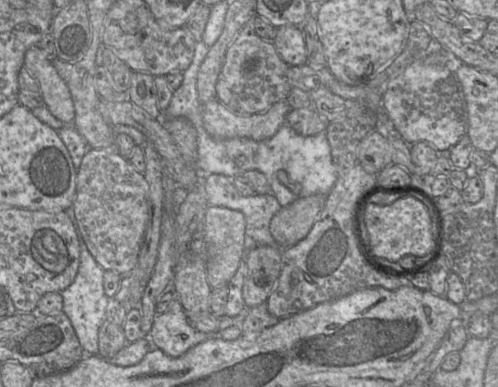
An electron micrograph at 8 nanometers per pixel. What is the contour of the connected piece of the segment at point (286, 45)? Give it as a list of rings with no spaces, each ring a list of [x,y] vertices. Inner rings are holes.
[[[292,25],[278,27],[272,43],[288,66],[295,67],[307,64],[305,40],[299,27]]]

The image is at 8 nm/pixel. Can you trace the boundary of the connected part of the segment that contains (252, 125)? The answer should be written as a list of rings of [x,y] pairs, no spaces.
[[[217,99],[202,106],[203,126],[216,139],[249,138],[262,141],[272,137],[286,122],[291,110],[286,100],[279,101],[264,112],[245,115],[228,109]]]

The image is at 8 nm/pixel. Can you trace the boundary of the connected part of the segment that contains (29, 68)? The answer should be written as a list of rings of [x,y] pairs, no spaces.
[[[32,47],[25,53],[23,69],[38,82],[44,107],[56,119],[71,125],[75,117],[71,93],[51,61],[37,47]]]

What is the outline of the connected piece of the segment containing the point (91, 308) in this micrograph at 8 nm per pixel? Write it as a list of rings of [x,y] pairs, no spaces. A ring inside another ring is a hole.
[[[77,222],[72,223],[80,246],[80,264],[72,284],[61,292],[63,313],[69,318],[83,351],[97,355],[98,332],[105,321],[106,309],[110,300],[104,293],[103,276],[105,270],[96,262],[87,249]]]

